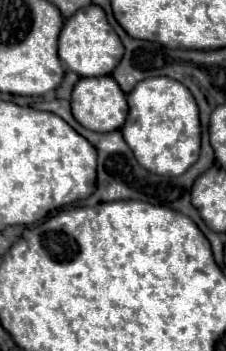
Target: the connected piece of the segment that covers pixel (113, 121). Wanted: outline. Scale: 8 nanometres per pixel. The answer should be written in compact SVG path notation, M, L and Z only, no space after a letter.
M110 75L82 77L72 89L70 107L82 127L98 133L120 129L128 109L126 95Z

